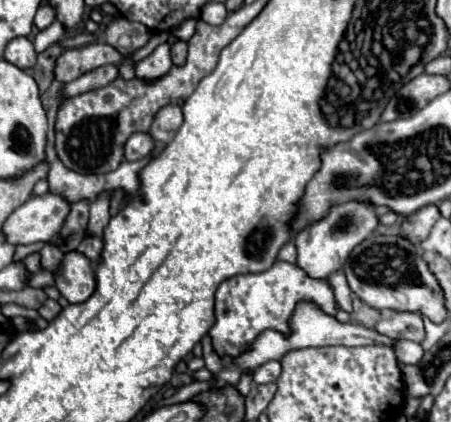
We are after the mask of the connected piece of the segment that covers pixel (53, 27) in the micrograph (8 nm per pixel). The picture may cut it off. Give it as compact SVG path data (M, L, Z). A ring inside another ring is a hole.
M55 20L48 28L39 31L33 43L36 53L45 51L49 46L60 41L65 34L65 29L60 22Z

